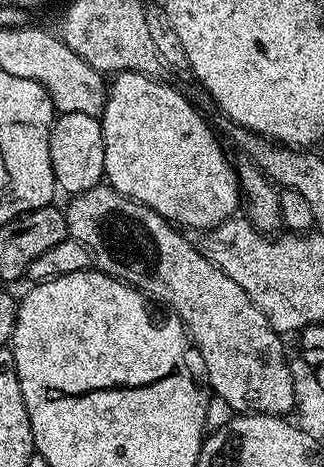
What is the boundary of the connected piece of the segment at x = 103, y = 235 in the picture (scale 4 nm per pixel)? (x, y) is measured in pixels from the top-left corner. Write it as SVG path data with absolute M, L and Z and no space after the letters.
M108 183L91 187L91 191L78 193L70 201L73 202L67 207L64 206L63 209L65 218L67 219L67 227L69 228L69 237L72 240L83 243L83 247L87 247L92 264L100 269L102 273L110 273L113 277L118 277L119 280L125 281L129 285L134 285L150 301L168 309L171 313L176 313L179 320L185 324L185 332L191 338L192 344L193 341L197 344L197 353L201 356L202 363L205 364L205 377L209 380L210 387L213 388L212 392L218 397L227 399L227 403L233 409L234 414L270 413L273 417L280 417L294 412L291 371L289 370L287 354L285 355L285 349L281 346L282 338L269 326L267 319L263 315L263 311L259 311L259 307L255 307L255 303L251 303L251 299L247 299L247 291L243 291L243 287L239 287L239 283L235 283L235 279L223 275L223 271L219 271L219 267L215 267L215 263L211 263L211 259L204 257L197 249L196 244L190 238L188 241L184 237L186 234L178 226L174 225L173 222L166 221L164 217L161 217L155 211L151 211L151 207L123 196L123 194L115 191L112 185Z

